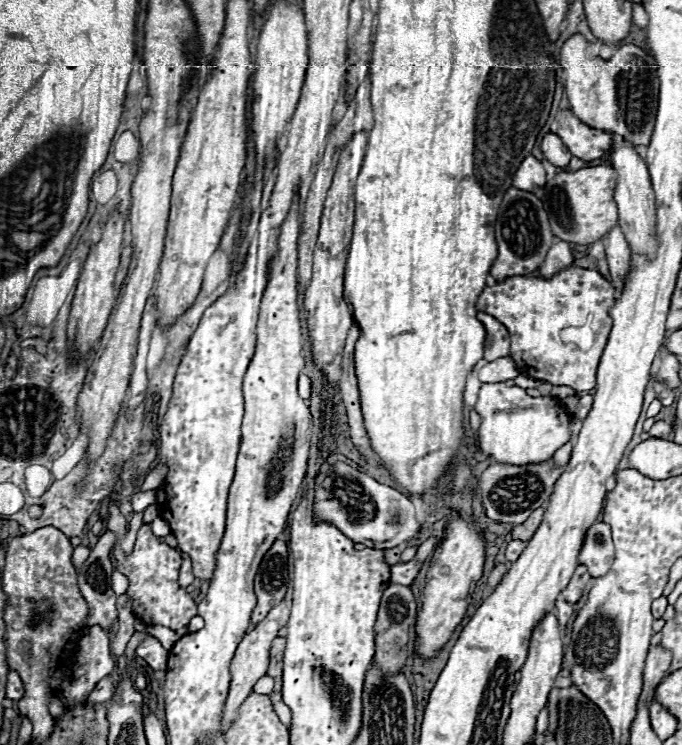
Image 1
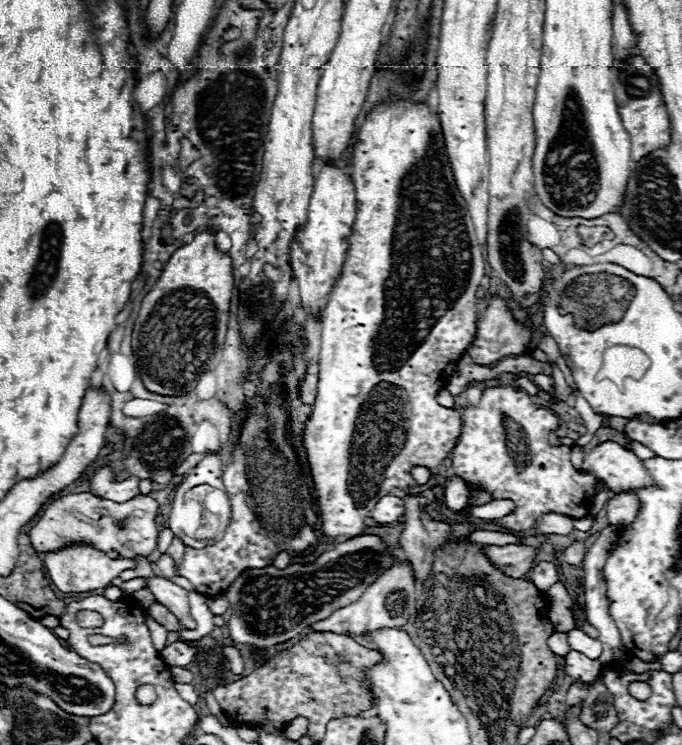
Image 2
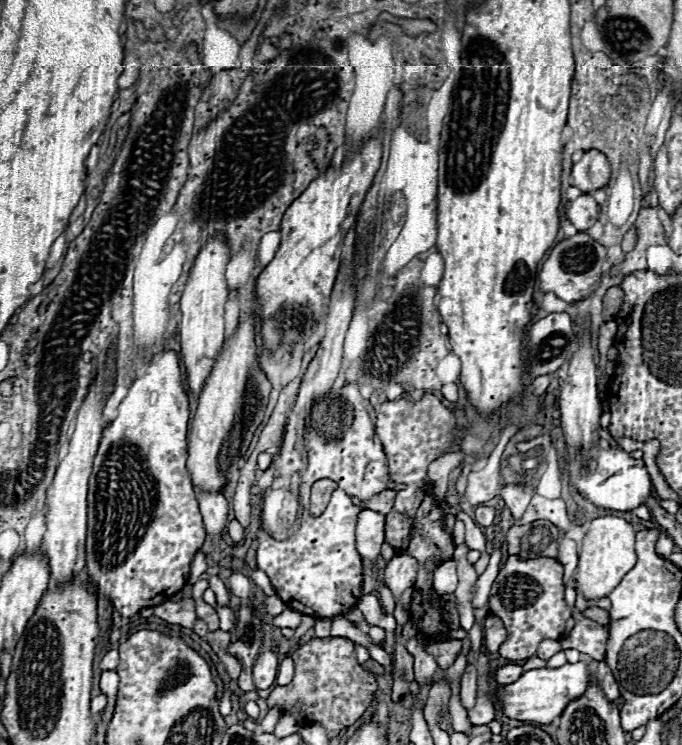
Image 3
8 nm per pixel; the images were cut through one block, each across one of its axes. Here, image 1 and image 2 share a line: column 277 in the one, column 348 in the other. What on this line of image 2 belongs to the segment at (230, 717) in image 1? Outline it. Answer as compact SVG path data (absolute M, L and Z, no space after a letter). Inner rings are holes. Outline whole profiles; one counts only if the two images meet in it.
M398 562L392 570L386 570L382 576L378 576L378 580L360 596L360 600L348 604L346 608L338 608L338 612L332 612L332 616L328 616L326 620L314 624L312 630L346 634L346 636L364 636L380 628L400 628L410 620L414 600L416 600L416 586L412 578L412 568L408 564Z

